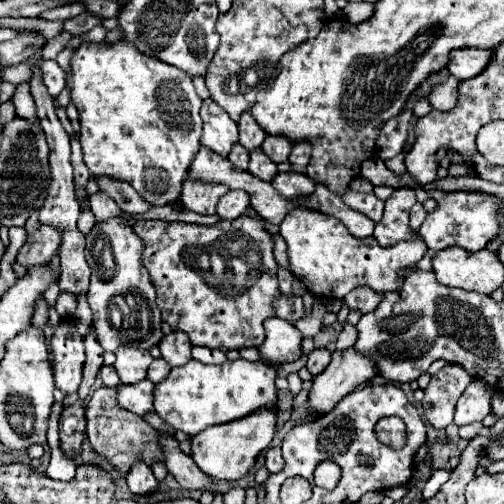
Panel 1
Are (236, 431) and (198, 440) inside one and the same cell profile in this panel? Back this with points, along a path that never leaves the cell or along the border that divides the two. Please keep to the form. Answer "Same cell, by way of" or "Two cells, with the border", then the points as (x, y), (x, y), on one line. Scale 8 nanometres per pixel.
Same cell, by way of (219, 440)

